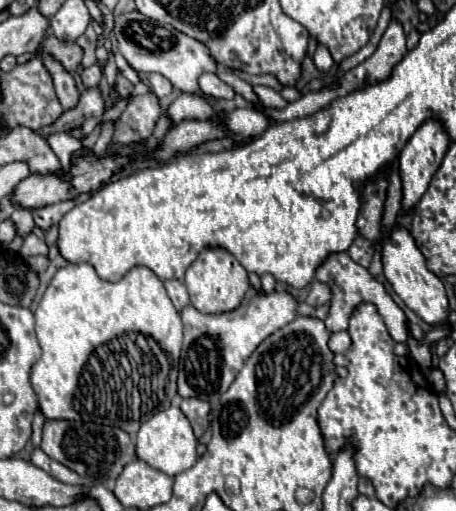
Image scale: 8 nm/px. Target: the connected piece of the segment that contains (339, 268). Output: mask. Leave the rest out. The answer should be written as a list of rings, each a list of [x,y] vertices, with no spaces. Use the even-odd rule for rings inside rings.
[[[339,252],[339,254],[331,254],[319,268],[317,268],[317,274],[315,278],[323,284],[329,286],[331,290],[331,302],[329,302],[329,314],[325,318],[325,326],[327,330],[331,332],[341,332],[341,330],[347,330],[347,324],[349,324],[349,316],[353,312],[353,308],[361,302],[371,302],[377,306],[379,314],[383,316],[385,320],[385,326],[389,330],[389,334],[393,336],[395,342],[407,342],[407,318],[403,314],[403,310],[395,304],[395,300],[391,298],[391,294],[385,290],[385,286],[373,278],[369,274],[367,268],[359,266],[357,262],[353,262],[349,258],[349,254],[345,252]]]

